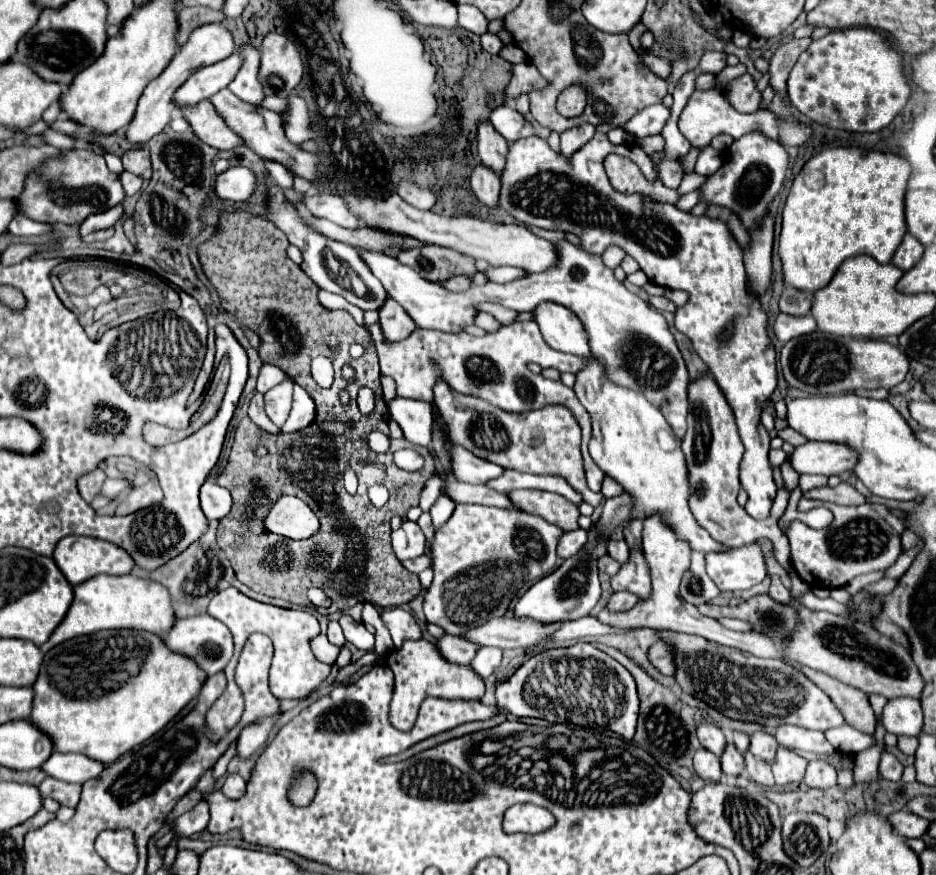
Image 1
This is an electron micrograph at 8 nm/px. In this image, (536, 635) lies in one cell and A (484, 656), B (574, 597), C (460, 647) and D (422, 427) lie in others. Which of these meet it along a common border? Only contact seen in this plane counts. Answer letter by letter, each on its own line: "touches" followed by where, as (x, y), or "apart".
A: touches (493, 646)
B: touches (538, 619)
C: touches (471, 640)
D: apart

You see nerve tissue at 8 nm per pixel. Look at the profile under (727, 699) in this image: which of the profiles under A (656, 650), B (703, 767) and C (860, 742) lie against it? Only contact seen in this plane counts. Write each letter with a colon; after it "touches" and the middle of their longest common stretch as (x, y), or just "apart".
A: touches (674, 652)
B: apart
C: touches (835, 726)

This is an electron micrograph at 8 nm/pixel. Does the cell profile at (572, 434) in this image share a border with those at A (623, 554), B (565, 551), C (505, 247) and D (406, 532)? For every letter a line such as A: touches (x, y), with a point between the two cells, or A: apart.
A: apart
B: apart
C: apart
D: apart

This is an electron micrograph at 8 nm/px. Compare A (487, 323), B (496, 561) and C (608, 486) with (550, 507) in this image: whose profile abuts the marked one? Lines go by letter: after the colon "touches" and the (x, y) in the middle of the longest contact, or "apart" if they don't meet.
A: apart
B: touches (541, 517)
C: apart

